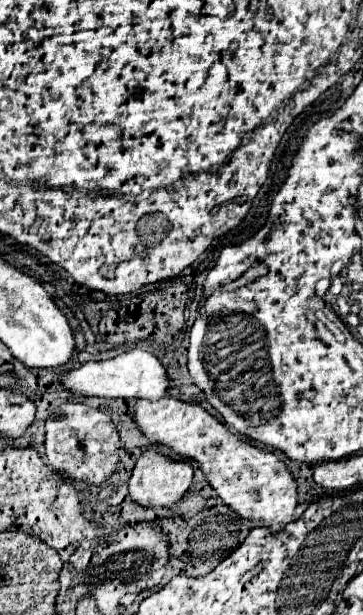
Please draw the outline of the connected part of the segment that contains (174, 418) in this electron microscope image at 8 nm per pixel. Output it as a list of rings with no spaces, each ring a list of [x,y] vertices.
[[[163,396],[161,400],[139,400],[133,420],[153,446],[173,448],[181,458],[197,462],[215,492],[241,518],[251,520],[255,526],[273,526],[273,530],[279,530],[293,520],[297,482],[285,462],[273,452],[261,450],[243,436],[231,432],[203,406],[171,396]]]

